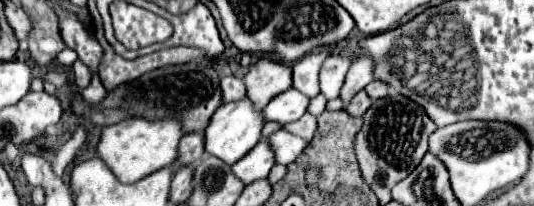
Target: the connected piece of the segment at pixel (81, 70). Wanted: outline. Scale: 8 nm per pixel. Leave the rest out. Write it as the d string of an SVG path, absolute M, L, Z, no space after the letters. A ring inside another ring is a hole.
M77 58L75 62L73 62L73 78L75 78L75 84L83 90L83 88L87 88L89 86L89 82L91 82L91 72L89 72L89 68Z

